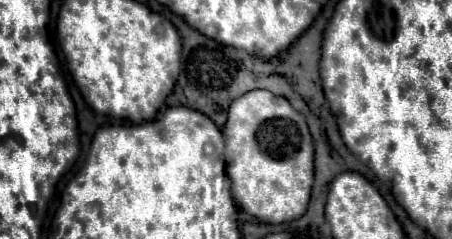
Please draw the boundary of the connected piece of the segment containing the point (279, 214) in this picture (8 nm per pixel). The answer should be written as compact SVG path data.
M256 89L232 101L222 133L226 139L226 173L232 181L230 191L234 201L246 213L266 223L298 219L308 207L314 181L314 147L304 115L286 97Z

